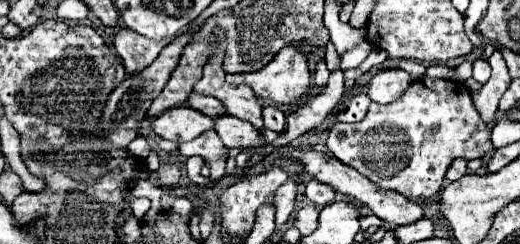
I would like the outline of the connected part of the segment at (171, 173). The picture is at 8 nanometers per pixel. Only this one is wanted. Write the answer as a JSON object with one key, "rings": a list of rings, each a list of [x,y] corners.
{"rings":[[[168,165],[168,167],[160,167],[158,169],[158,177],[160,177],[160,187],[170,187],[180,179],[180,169],[176,165]]]}

